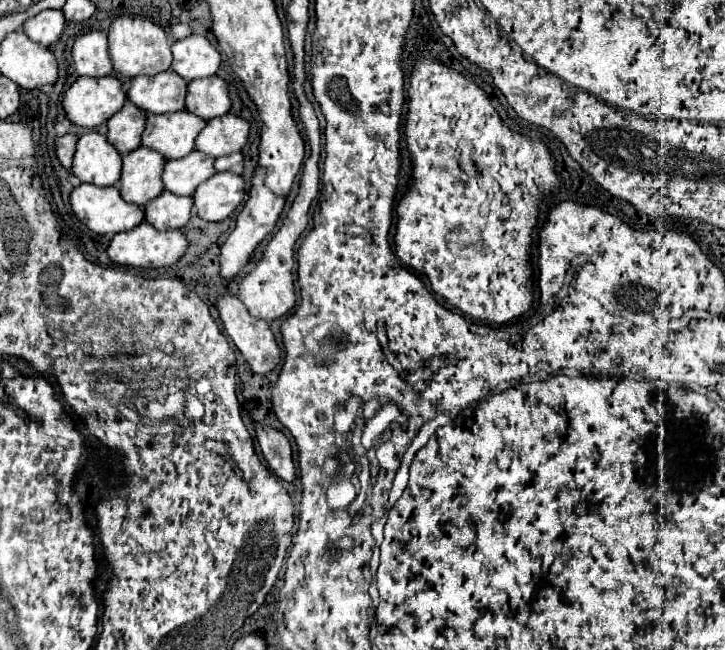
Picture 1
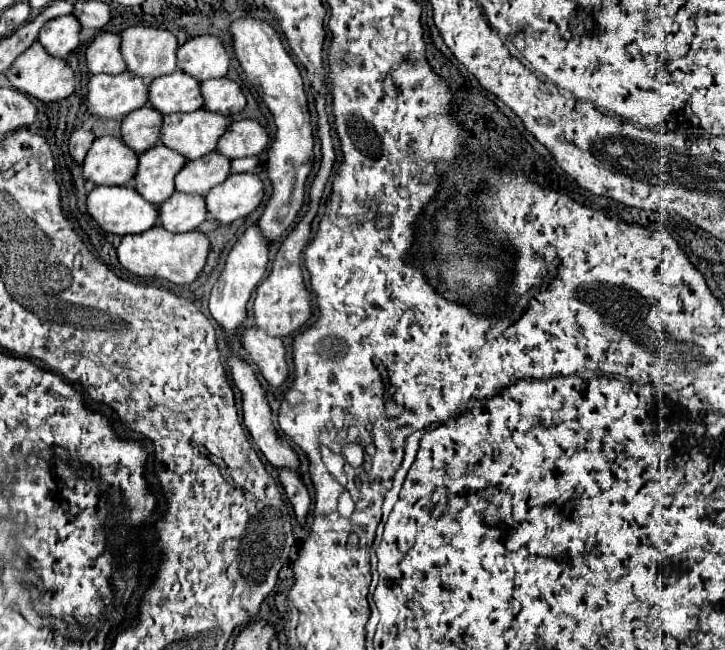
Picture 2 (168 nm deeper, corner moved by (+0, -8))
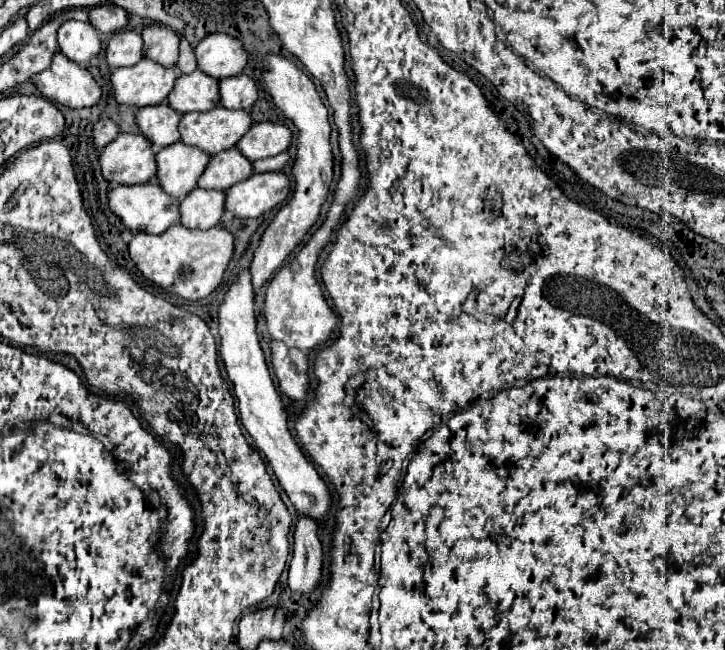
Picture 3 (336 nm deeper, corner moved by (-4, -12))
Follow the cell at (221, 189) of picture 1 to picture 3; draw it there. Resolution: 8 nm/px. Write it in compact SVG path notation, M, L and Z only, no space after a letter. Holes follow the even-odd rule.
M283 172L253 174L225 192L225 210L237 218L257 218L281 204L289 196L289 190L291 182Z

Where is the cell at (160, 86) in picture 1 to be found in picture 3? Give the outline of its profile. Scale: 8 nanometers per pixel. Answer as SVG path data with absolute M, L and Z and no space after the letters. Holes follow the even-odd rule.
M199 70L183 74L177 78L177 84L167 102L181 114L211 110L219 104L219 80Z

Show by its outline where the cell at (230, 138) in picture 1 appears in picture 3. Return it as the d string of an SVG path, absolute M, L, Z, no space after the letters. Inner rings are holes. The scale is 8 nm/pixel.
M259 122L251 126L251 132L247 132L237 148L249 158L269 158L285 152L291 146L291 130L285 124L273 124L273 122Z

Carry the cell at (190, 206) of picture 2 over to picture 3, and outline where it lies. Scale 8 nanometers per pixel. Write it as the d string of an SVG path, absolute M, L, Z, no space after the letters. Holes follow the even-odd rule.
M195 188L181 202L181 224L187 228L213 228L221 222L225 212L225 192L223 190L203 190Z

